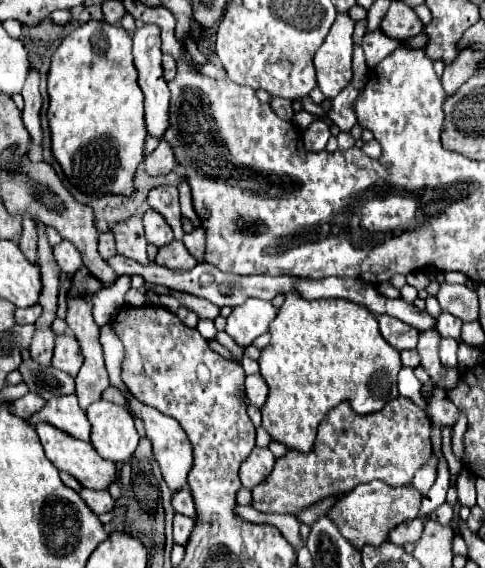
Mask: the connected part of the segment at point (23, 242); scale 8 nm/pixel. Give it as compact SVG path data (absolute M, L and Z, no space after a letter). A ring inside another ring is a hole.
M29 216L23 218L23 234L19 238L19 248L29 262L37 262L37 228Z

